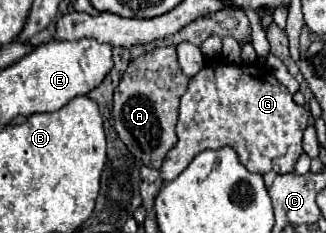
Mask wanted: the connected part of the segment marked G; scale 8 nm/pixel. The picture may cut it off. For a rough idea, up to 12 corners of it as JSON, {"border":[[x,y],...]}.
{"border":[[208,64],[160,178],[226,144],[294,172],[306,108],[266,66]]}

